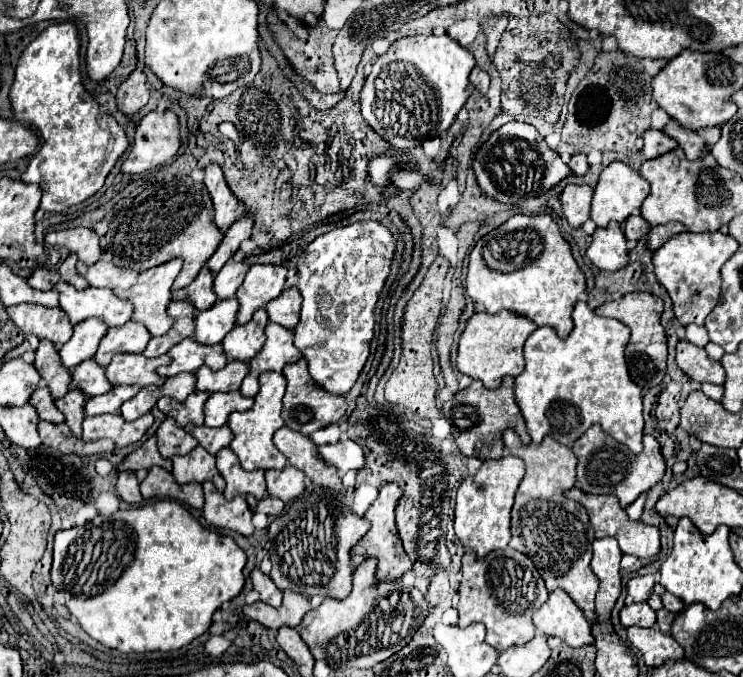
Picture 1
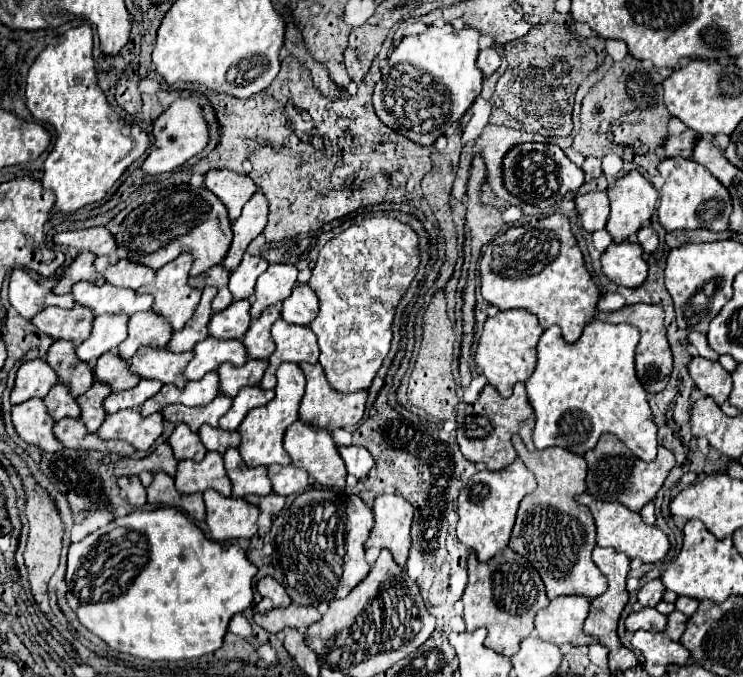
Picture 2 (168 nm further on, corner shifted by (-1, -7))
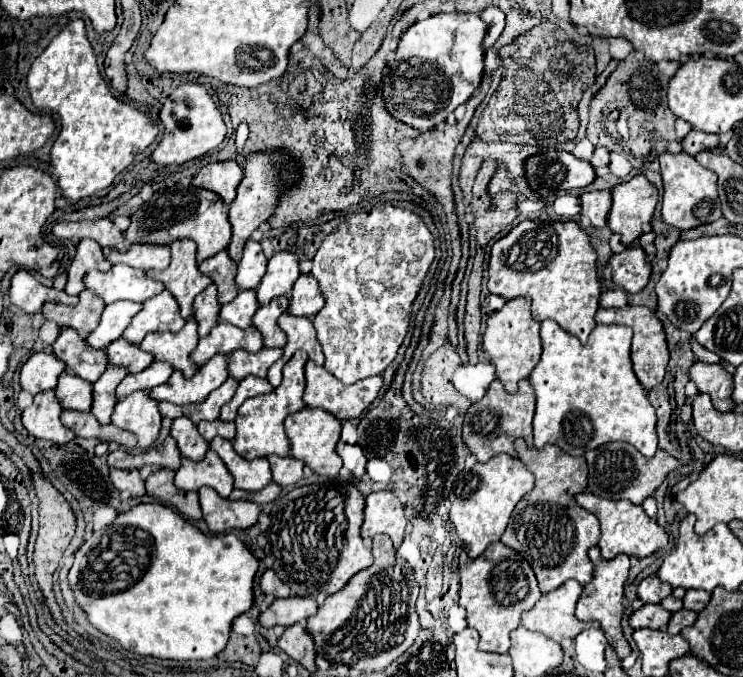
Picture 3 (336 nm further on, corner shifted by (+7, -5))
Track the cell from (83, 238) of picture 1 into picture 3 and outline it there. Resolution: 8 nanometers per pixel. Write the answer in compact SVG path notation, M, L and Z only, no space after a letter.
M109 218L83 220L83 222L63 222L53 228L53 234L57 238L71 238L71 240L93 238L103 248L109 246L109 248L117 248L121 252L127 250L127 242L125 242L123 232Z

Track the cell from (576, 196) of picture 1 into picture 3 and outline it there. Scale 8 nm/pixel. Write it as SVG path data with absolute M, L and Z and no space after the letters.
M595 190L581 194L581 216L589 218L595 228L603 228L607 224L607 216L611 210L611 190Z

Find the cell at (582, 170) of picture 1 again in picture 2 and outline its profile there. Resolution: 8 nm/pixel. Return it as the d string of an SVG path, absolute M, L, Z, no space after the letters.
M589 156L589 158L585 158L581 170L585 172L587 178L599 178L599 176L601 176L601 160Z

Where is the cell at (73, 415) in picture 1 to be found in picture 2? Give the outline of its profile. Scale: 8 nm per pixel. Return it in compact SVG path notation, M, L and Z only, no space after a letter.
M95 382L83 396L77 398L77 404L81 408L81 420L85 422L85 428L89 434L95 434L105 420L105 410L101 410L101 402L105 396L109 396L109 386Z

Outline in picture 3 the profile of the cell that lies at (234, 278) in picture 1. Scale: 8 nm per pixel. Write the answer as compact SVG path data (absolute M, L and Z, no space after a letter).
M249 240L245 244L245 252L239 262L239 270L235 278L239 290L255 290L261 278L265 276L265 268L267 268L267 258L263 254L261 244L255 240Z

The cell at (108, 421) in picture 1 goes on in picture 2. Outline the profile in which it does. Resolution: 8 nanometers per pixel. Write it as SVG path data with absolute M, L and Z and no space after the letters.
M125 410L121 414L111 414L105 418L97 430L99 438L105 440L125 440L135 450L147 450L163 432L163 416L159 412L141 418L135 410Z

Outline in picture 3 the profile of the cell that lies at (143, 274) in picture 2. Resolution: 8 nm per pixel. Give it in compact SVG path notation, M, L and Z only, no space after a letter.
M131 244L127 252L109 250L107 260L111 264L129 264L133 268L145 268L145 270L165 270L171 262L171 250L169 246L159 244Z

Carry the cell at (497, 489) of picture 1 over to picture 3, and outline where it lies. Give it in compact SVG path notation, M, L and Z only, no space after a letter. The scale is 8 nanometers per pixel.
M497 454L485 464L477 462L471 470L459 472L455 486L449 494L451 500L449 514L453 526L457 528L457 536L469 548L471 558L481 556L489 544L501 538L515 504L527 492L531 492L533 486L535 486L533 474L521 464L519 458L513 458L509 454Z

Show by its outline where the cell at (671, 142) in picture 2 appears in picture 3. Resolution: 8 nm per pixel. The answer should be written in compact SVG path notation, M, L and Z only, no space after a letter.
M691 130L683 142L683 152L695 156L697 152L703 152L703 150L713 150L713 148L719 148L719 136L709 136L707 132L697 132L697 130Z

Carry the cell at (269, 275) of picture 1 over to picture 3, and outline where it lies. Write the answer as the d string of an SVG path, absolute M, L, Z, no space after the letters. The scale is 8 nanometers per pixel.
M279 252L267 264L267 274L263 276L257 298L259 304L269 304L273 298L289 294L295 280L301 276L299 272L299 256L293 252Z

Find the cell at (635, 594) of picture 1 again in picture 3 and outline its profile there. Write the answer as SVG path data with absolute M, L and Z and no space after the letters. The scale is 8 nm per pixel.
M655 574L653 576L647 576L645 580L641 580L639 588L637 588L637 594L645 604L659 604L664 598L667 598L669 594L673 592L673 586L661 582Z

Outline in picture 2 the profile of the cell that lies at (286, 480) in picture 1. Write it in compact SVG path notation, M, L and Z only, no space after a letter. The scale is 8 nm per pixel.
M269 466L269 480L273 484L273 492L279 496L301 494L309 484L309 474L295 466Z

